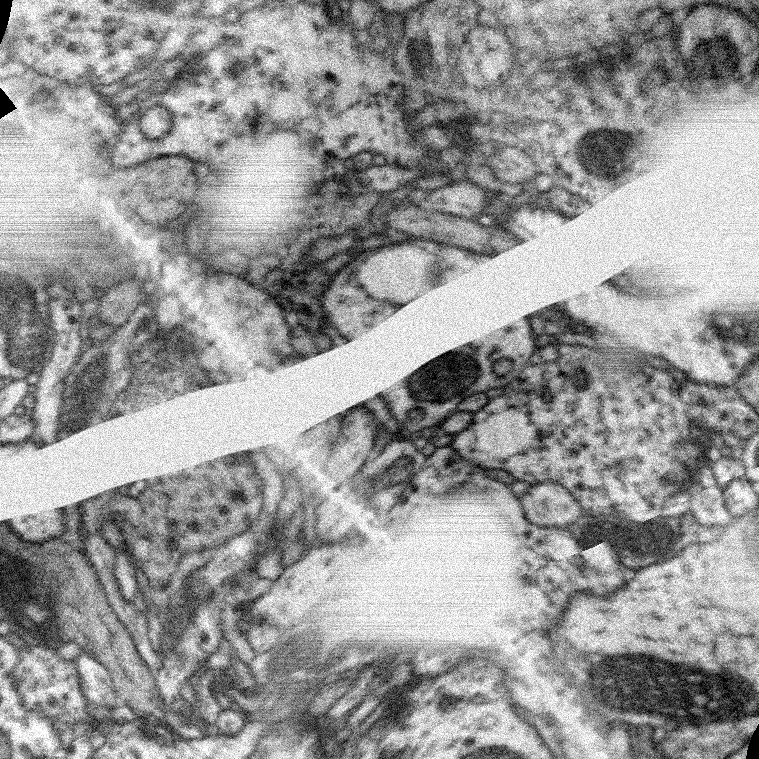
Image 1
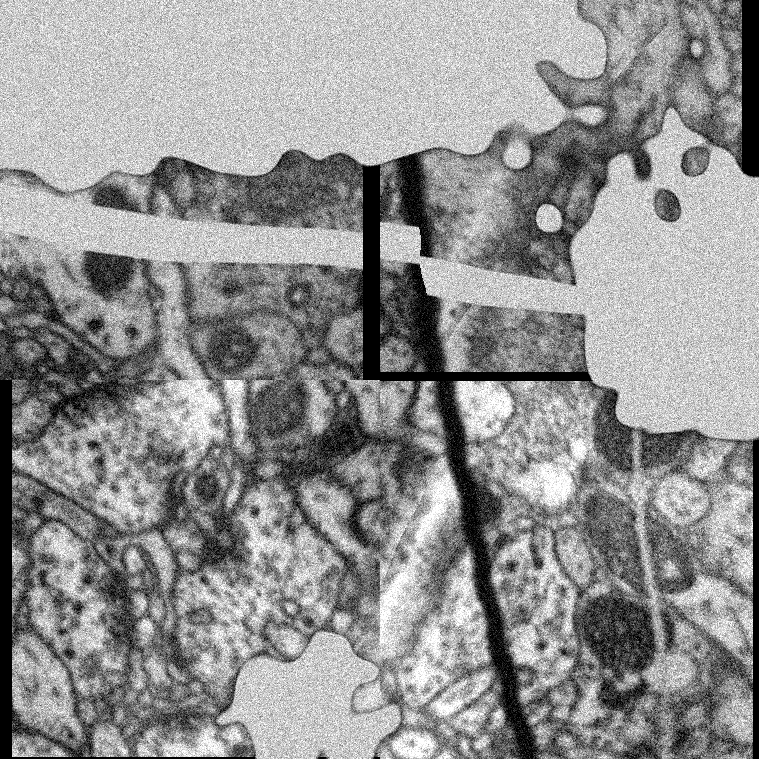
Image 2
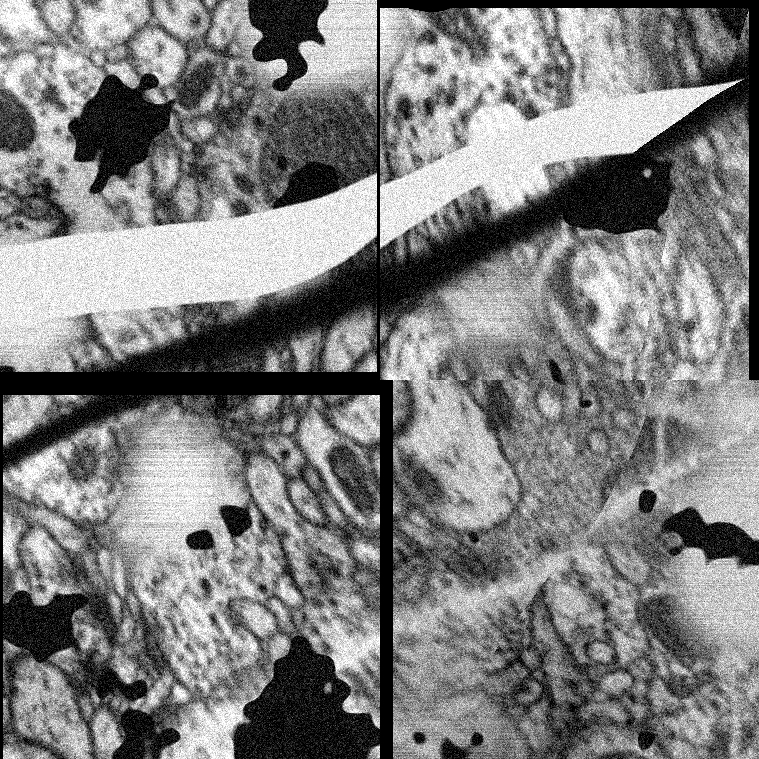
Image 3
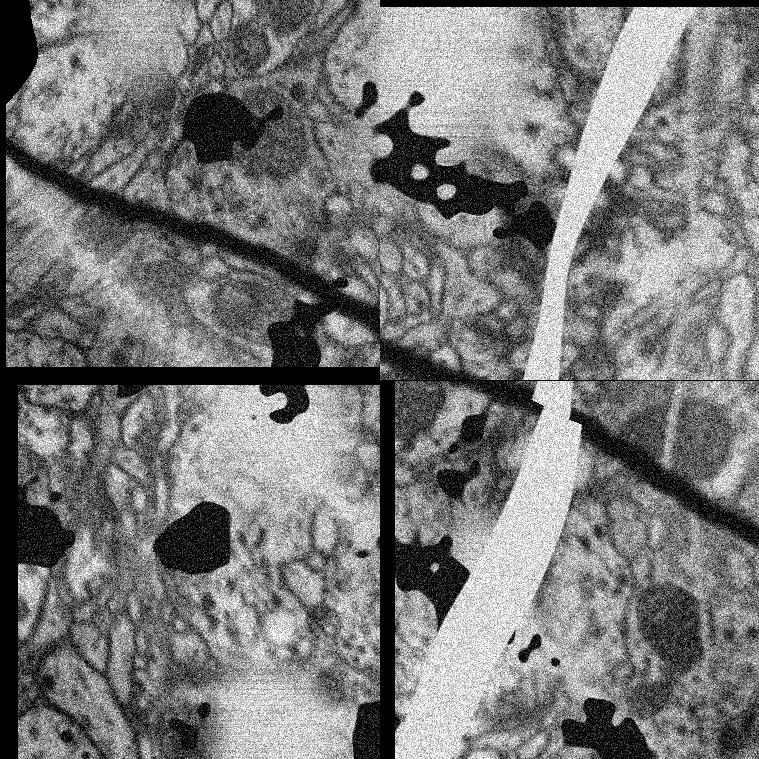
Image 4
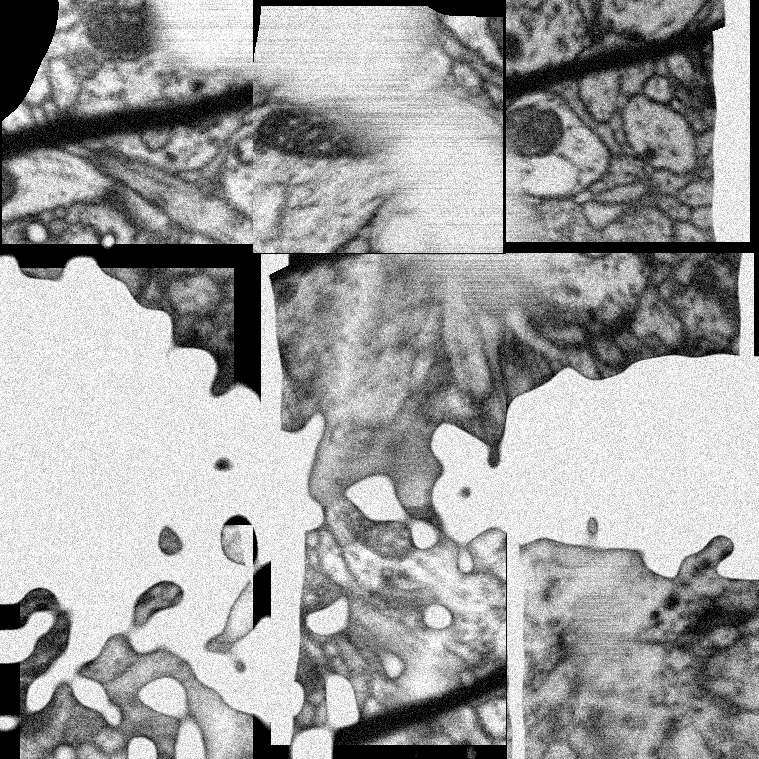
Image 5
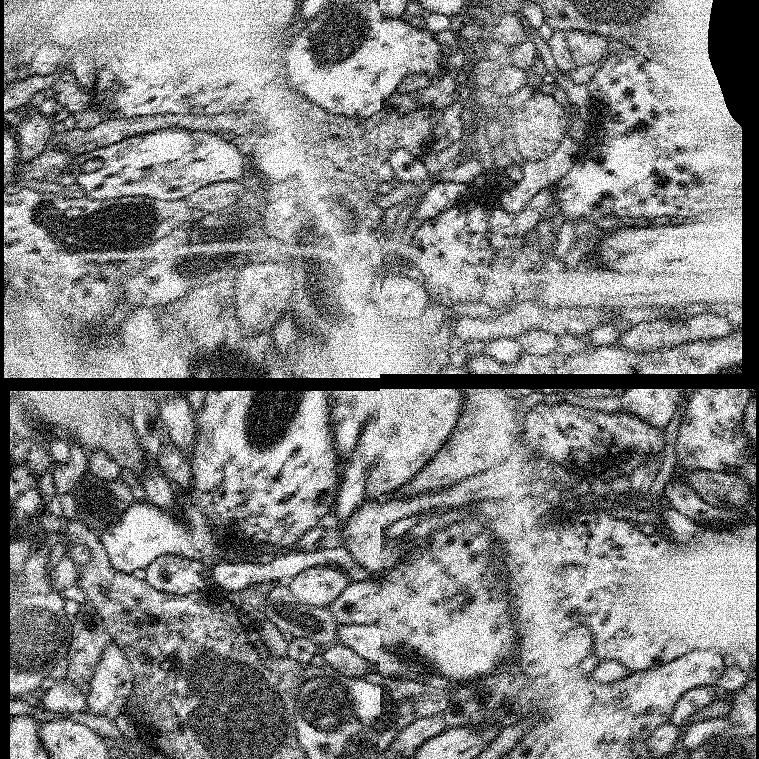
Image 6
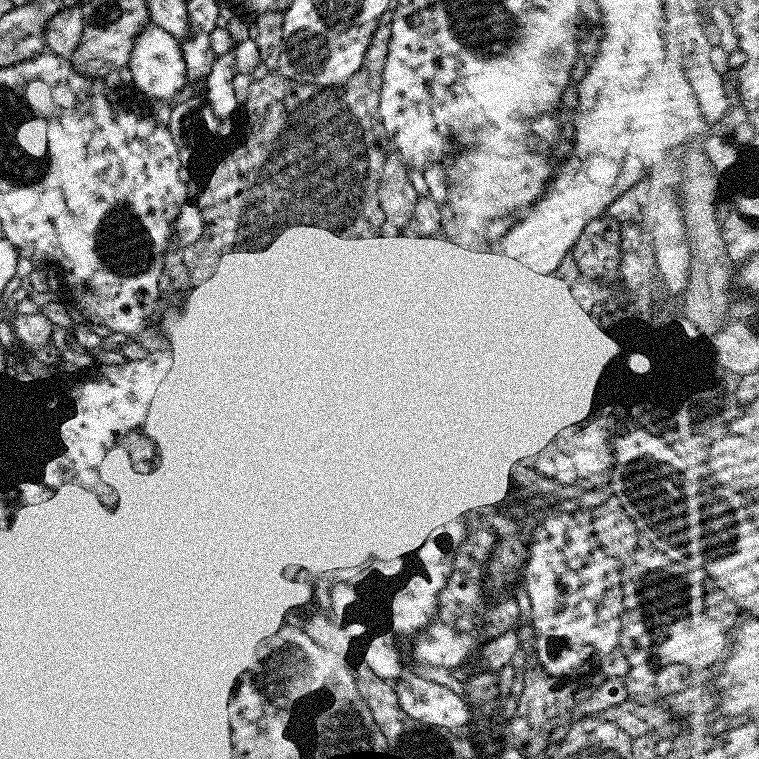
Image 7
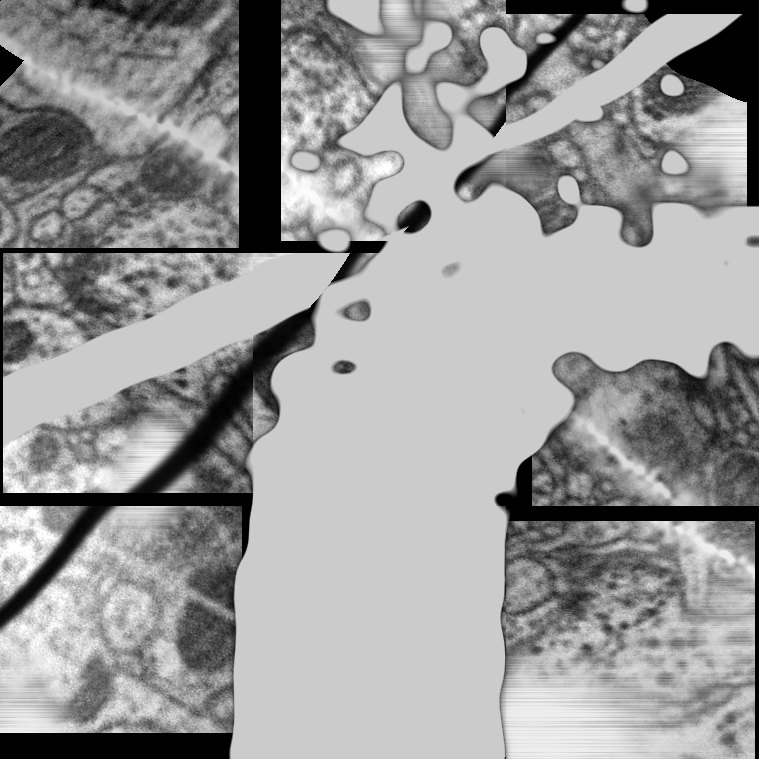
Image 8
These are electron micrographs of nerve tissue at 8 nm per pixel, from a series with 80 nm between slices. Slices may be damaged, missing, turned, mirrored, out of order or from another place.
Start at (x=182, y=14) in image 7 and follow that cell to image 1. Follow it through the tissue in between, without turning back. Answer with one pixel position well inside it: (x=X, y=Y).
(x=17, y=427)

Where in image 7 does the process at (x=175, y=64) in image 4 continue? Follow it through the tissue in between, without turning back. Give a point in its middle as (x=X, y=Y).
(x=156, y=59)

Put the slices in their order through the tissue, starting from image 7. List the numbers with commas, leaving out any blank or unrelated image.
7, 2, 3, 6, 4, 8, 5, 1

